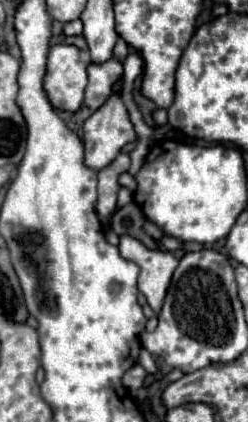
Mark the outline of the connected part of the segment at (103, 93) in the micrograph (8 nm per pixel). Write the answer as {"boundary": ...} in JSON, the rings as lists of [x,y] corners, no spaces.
{"boundary":[[[109,59],[103,63],[89,63],[87,73],[89,83],[85,89],[85,105],[95,111],[111,95],[113,83],[123,77],[123,65],[117,59]]]}

